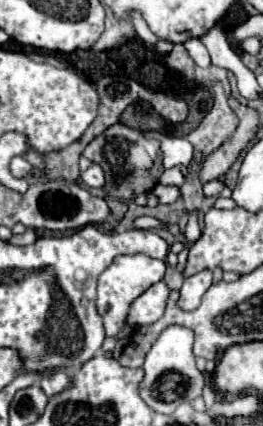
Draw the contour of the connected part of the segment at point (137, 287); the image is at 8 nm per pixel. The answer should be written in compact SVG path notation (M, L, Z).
M136 253L136 255L120 255L112 261L112 265L98 277L98 313L104 317L104 329L108 337L116 337L116 333L122 329L126 315L128 315L128 305L144 293L150 285L158 283L164 277L166 265L160 259Z

